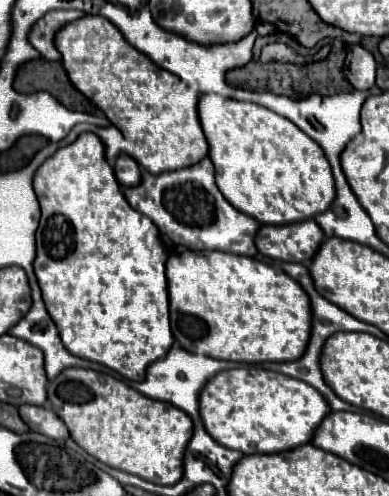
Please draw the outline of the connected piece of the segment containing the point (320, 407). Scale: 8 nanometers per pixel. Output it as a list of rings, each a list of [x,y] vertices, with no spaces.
[[[254,366],[218,372],[202,388],[198,406],[206,432],[218,444],[242,454],[274,454],[308,444],[318,424],[330,412],[322,394],[310,384]]]

